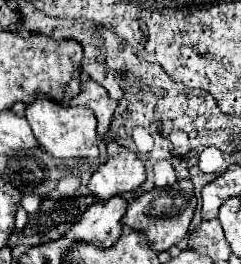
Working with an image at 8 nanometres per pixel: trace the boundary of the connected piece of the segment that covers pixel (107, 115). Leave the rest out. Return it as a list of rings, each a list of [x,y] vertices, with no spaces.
[[[93,79],[83,81],[81,93],[71,99],[71,105],[85,105],[85,107],[91,107],[95,111],[95,117],[97,117],[97,133],[99,135],[105,135],[109,131],[113,113],[117,109],[117,101],[113,101],[107,95],[107,89],[101,87],[99,83],[95,83]]]

